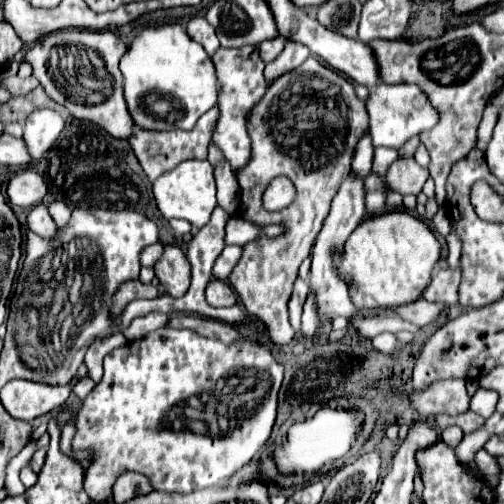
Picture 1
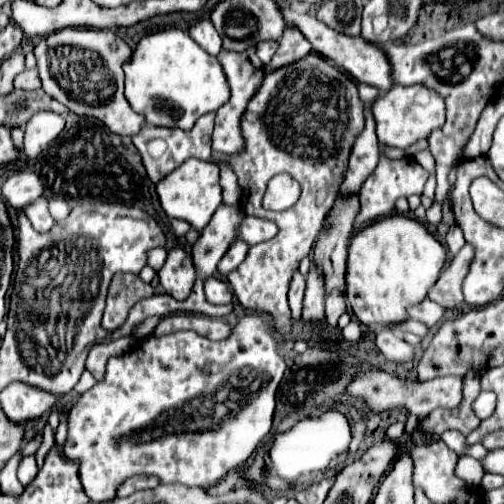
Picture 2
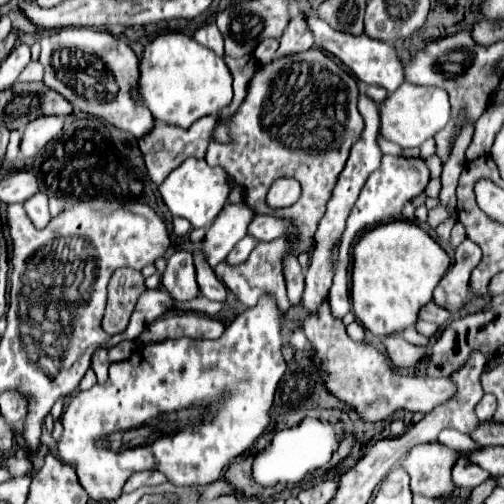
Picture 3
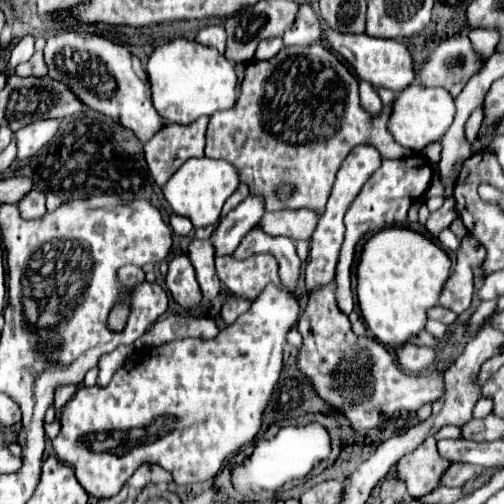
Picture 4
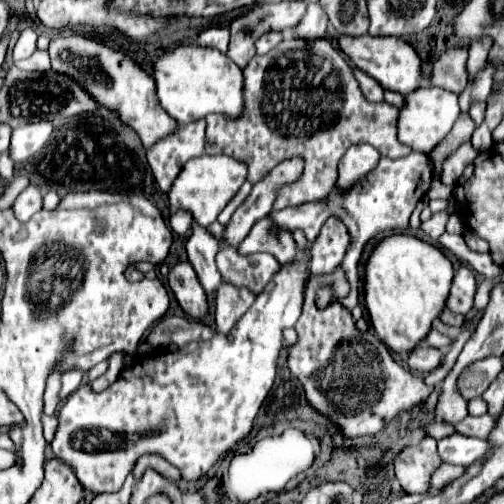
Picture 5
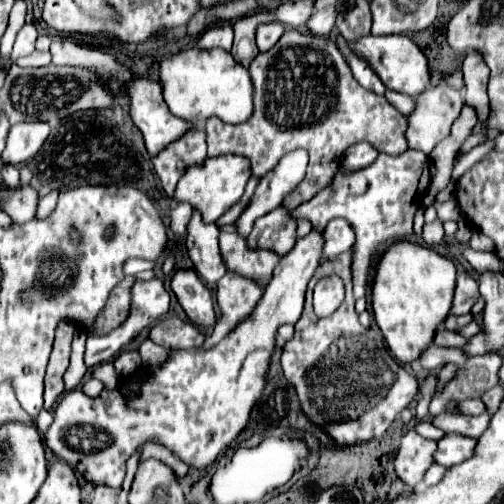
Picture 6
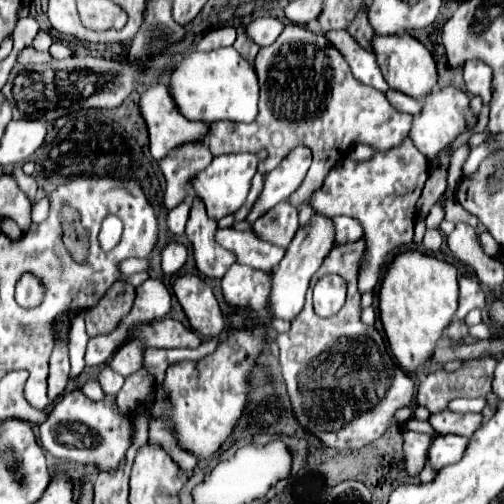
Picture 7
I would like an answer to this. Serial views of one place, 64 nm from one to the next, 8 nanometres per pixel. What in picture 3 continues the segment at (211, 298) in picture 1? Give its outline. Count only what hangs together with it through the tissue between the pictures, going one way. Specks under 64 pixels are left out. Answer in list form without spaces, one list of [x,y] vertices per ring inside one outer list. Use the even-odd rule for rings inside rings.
[[[194,250],[194,266],[196,266],[196,274],[198,274],[198,286],[200,292],[208,298],[208,300],[216,300],[216,302],[224,302],[226,300],[226,288],[224,284],[216,278],[212,266],[208,264],[206,256],[202,250]]]

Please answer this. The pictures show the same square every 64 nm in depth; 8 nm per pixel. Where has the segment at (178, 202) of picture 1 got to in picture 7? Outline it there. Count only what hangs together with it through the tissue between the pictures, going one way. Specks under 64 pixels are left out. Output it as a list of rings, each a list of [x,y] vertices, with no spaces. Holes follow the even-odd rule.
[[[246,152],[246,154],[222,154],[222,156],[216,156],[212,160],[212,164],[192,180],[196,194],[206,204],[208,216],[218,220],[226,214],[236,212],[246,202],[246,196],[248,196],[250,186],[252,186],[252,178],[254,178],[256,168],[258,168],[258,162],[260,162],[258,156],[250,154],[250,152]]]

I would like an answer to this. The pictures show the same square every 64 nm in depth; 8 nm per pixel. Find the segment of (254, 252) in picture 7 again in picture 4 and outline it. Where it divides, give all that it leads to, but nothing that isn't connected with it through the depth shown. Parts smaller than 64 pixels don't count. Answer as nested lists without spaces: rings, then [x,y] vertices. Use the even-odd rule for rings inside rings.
[[[252,254],[244,260],[236,260],[232,256],[218,256],[216,272],[232,294],[250,300],[256,300],[266,284],[280,282],[278,262],[274,256],[268,254]]]

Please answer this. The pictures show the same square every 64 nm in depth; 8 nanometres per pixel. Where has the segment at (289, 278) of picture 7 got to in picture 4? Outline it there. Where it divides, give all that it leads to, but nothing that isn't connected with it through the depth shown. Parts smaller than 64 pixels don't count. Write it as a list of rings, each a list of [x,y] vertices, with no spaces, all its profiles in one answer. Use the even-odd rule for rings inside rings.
[[[268,284],[262,294],[256,298],[256,302],[252,302],[250,310],[244,312],[242,316],[238,316],[238,320],[228,326],[228,328],[222,328],[218,332],[216,338],[212,340],[196,340],[196,338],[188,338],[188,340],[176,340],[176,342],[168,342],[164,346],[158,346],[158,348],[146,348],[146,350],[138,350],[134,352],[122,368],[118,368],[118,372],[114,374],[112,382],[106,386],[106,388],[98,388],[98,386],[82,386],[78,388],[78,392],[72,396],[72,400],[62,408],[62,414],[60,414],[60,434],[52,440],[52,446],[54,446],[54,452],[56,456],[74,468],[76,472],[76,478],[78,482],[82,484],[82,488],[94,496],[94,498],[108,498],[108,496],[116,496],[120,492],[120,488],[128,482],[128,478],[132,476],[132,472],[142,464],[142,462],[156,462],[160,464],[162,468],[170,470],[174,474],[174,482],[176,484],[194,484],[194,482],[204,482],[204,480],[210,480],[214,478],[220,470],[222,470],[222,462],[226,456],[230,456],[232,452],[236,452],[238,448],[250,444],[258,430],[260,430],[260,422],[262,422],[262,414],[264,414],[264,408],[272,396],[272,390],[278,382],[278,376],[280,376],[280,370],[282,370],[282,346],[284,346],[284,340],[286,340],[286,334],[288,330],[292,328],[292,324],[298,320],[300,316],[300,304],[298,304],[298,298],[296,294],[292,294],[284,284],[276,286],[276,284]]]

